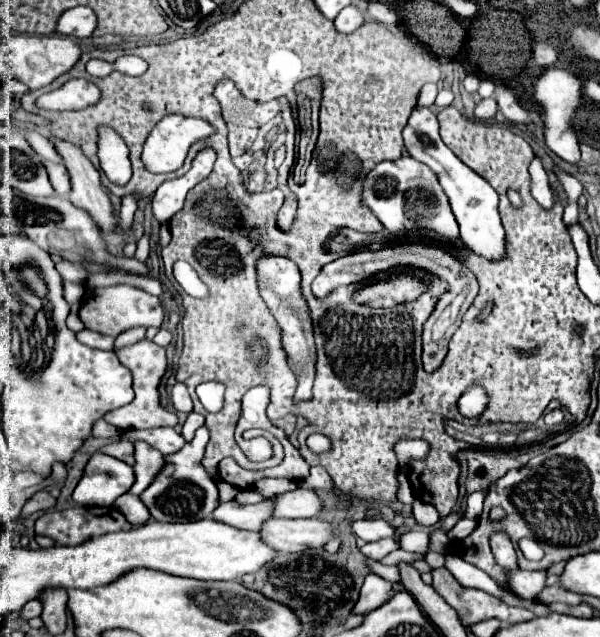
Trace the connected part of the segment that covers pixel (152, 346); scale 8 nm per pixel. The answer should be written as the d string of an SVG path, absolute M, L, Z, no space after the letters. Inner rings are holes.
M141 340L133 346L127 346L123 350L117 352L119 360L131 370L131 376L133 376L133 390L135 390L135 398L133 402L129 402L127 406L121 406L109 414L105 414L103 418L117 426L119 430L131 430L131 428L157 428L157 426L175 426L177 424L177 416L169 410L165 410L161 406L161 396L159 396L159 384L161 384L161 378L167 370L167 356L165 356L165 350L161 346L157 346L155 342L151 340Z

